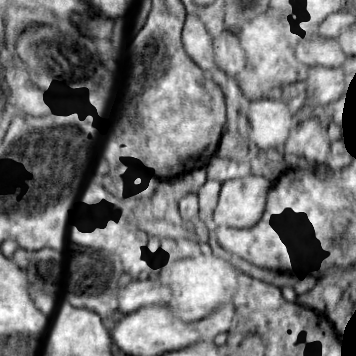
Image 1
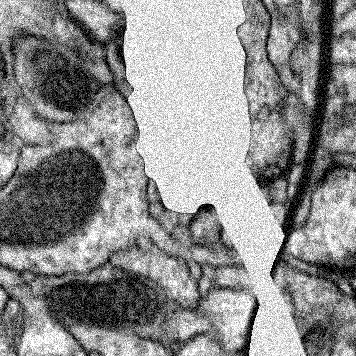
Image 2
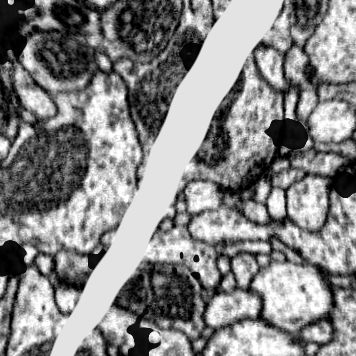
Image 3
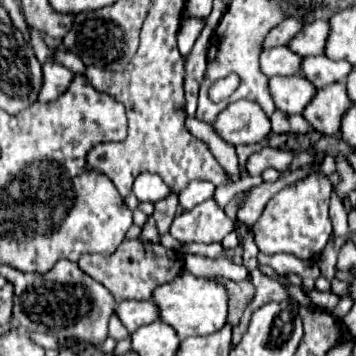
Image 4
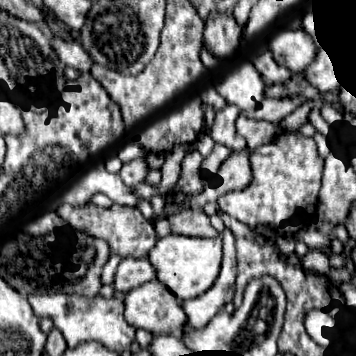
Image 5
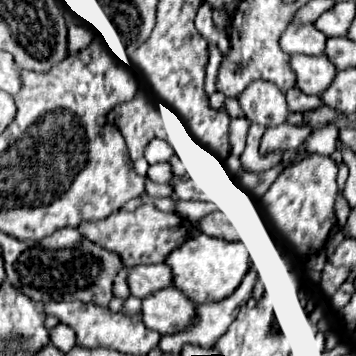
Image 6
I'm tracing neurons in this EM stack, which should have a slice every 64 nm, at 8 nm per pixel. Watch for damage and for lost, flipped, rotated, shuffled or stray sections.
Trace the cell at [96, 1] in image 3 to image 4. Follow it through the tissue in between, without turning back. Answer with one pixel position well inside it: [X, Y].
[36, 5]

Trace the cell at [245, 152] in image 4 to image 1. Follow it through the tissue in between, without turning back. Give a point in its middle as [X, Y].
[219, 170]

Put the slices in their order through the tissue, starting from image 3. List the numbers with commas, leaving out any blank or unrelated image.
3, 1, 2, 5, 6, 4

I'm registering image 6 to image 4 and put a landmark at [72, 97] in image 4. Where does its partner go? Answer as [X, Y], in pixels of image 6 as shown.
[90, 56]

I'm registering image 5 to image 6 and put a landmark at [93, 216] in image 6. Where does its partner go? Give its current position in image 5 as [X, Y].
[71, 206]

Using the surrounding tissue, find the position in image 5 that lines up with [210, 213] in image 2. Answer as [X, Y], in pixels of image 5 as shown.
[167, 161]

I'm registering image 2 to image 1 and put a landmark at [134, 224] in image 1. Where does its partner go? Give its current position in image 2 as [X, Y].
[172, 249]

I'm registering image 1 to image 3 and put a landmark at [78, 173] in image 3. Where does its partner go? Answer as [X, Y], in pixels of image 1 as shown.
[70, 173]

